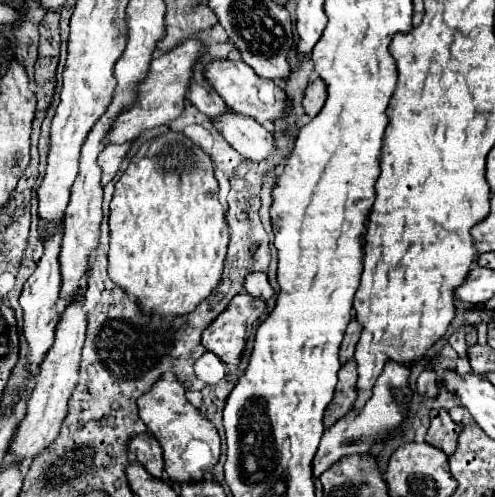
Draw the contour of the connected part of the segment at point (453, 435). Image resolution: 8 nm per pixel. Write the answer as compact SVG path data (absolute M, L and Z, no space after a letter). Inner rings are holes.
M446 410L430 412L430 428L426 434L426 444L440 448L448 456L454 452L460 434L460 424L456 424Z

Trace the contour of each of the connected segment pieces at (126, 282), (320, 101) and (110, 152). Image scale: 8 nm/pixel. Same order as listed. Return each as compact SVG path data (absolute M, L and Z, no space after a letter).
M166 132L140 146L116 182L110 202L110 278L142 308L162 316L192 312L220 282L228 246L228 224L218 200L218 182L210 156L184 134Z
M316 78L316 80L306 88L306 92L304 92L304 100L302 100L304 112L306 112L310 118L314 118L314 116L322 110L324 102L326 102L326 84L324 84L324 80Z
M108 144L104 146L104 150L98 156L98 164L102 168L102 186L106 186L118 172L118 166L122 164L126 152L128 152L130 144Z

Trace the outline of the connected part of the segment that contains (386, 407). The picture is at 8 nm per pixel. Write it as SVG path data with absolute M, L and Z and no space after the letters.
M388 362L384 366L384 372L380 374L380 378L376 380L374 384L374 394L372 398L366 402L366 406L354 414L354 410L350 414L346 414L342 420L338 420L330 430L324 432L322 436L322 442L320 442L320 448L314 456L314 462L312 462L312 468L314 468L314 476L318 478L324 470L328 470L338 458L342 456L348 456L348 454L368 454L368 450L376 444L376 438L382 436L386 430L390 428L396 428L402 420L404 420L404 414L402 414L402 408L400 404L394 400L392 396L392 386L394 388L404 388L406 390L406 400L412 398L412 390L410 390L410 370L406 366L400 366L400 364L394 364L394 362Z

